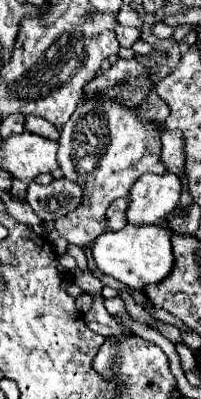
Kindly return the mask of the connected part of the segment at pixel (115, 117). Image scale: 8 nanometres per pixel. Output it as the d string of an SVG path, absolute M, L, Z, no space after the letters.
M90 99L76 107L70 121L62 127L58 161L60 169L70 181L82 187L82 205L72 213L54 221L54 231L70 245L90 245L100 233L108 229L106 211L118 197L128 195L128 187L144 173L164 173L160 161L160 131L146 127L132 109L122 109L114 101Z

